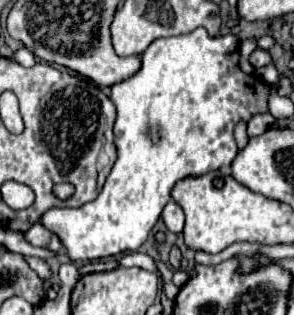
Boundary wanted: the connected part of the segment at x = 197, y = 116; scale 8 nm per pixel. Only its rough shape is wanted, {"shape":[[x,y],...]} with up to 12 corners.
{"shape":[[237,38],[155,40],[111,86],[101,194],[41,224],[73,262],[135,252],[173,186],[229,166],[271,88]]}

